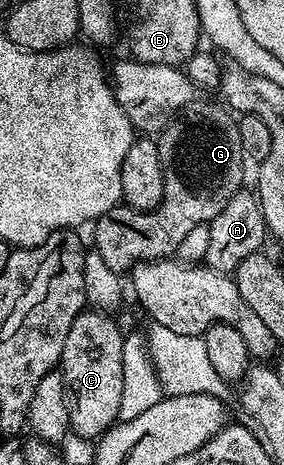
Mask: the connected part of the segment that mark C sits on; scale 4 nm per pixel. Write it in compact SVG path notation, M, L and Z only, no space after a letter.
M82 311L67 331L67 343L63 343L59 369L65 379L69 427L86 439L104 434L121 415L125 337L109 317L105 311Z

